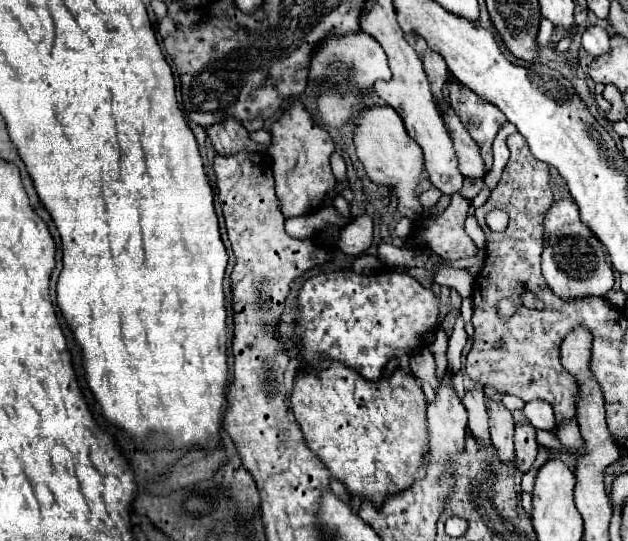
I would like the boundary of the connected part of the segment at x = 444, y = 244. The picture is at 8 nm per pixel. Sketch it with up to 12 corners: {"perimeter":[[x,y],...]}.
{"perimeter":[[469,201],[451,205],[423,231],[425,245],[443,259],[477,253],[465,233]]}

